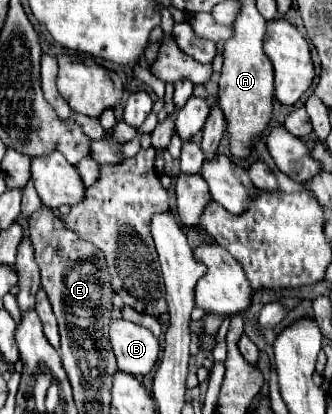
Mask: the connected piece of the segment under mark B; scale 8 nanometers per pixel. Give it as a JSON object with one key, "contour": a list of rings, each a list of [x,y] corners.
{"contour":[[[114,319],[114,323],[110,323],[110,341],[118,369],[124,373],[144,377],[160,361],[160,341],[146,327]]]}

